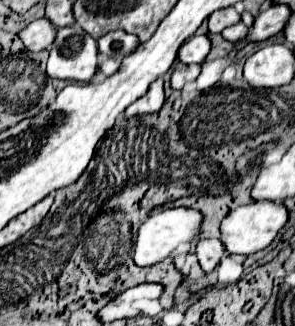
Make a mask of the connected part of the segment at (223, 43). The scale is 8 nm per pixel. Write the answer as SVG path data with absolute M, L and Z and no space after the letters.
M209 34L211 36L211 40L213 40L213 48L211 48L211 52L209 52L209 56L207 56L207 60L215 60L215 58L225 58L229 52L227 52L227 48L233 48L235 44L233 42L227 42L221 34Z

